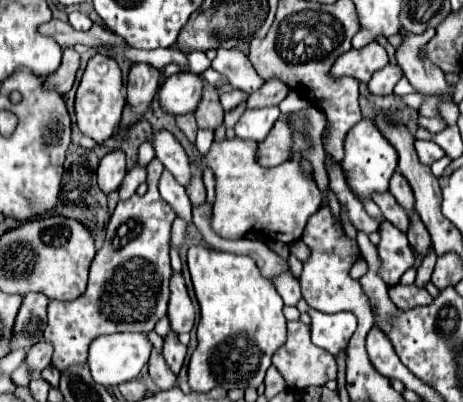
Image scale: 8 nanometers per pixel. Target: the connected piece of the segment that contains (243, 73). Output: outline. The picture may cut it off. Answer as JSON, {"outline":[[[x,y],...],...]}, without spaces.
{"outline":[[[219,49],[211,67],[221,73],[231,87],[241,89],[245,93],[257,91],[263,85],[263,79],[253,69],[249,57],[239,49]]]}

